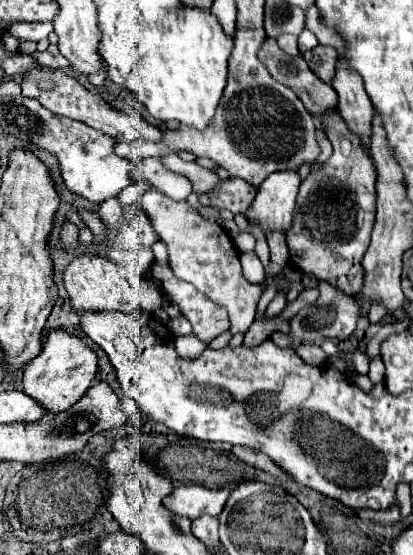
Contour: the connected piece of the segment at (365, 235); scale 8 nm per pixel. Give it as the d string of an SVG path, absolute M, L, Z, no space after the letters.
M339 112L323 114L323 130L333 144L331 160L321 164L319 174L309 174L299 188L293 222L285 232L289 262L303 274L333 282L347 294L359 294L365 270L361 258L371 242L375 222L375 166L363 140L353 134Z

